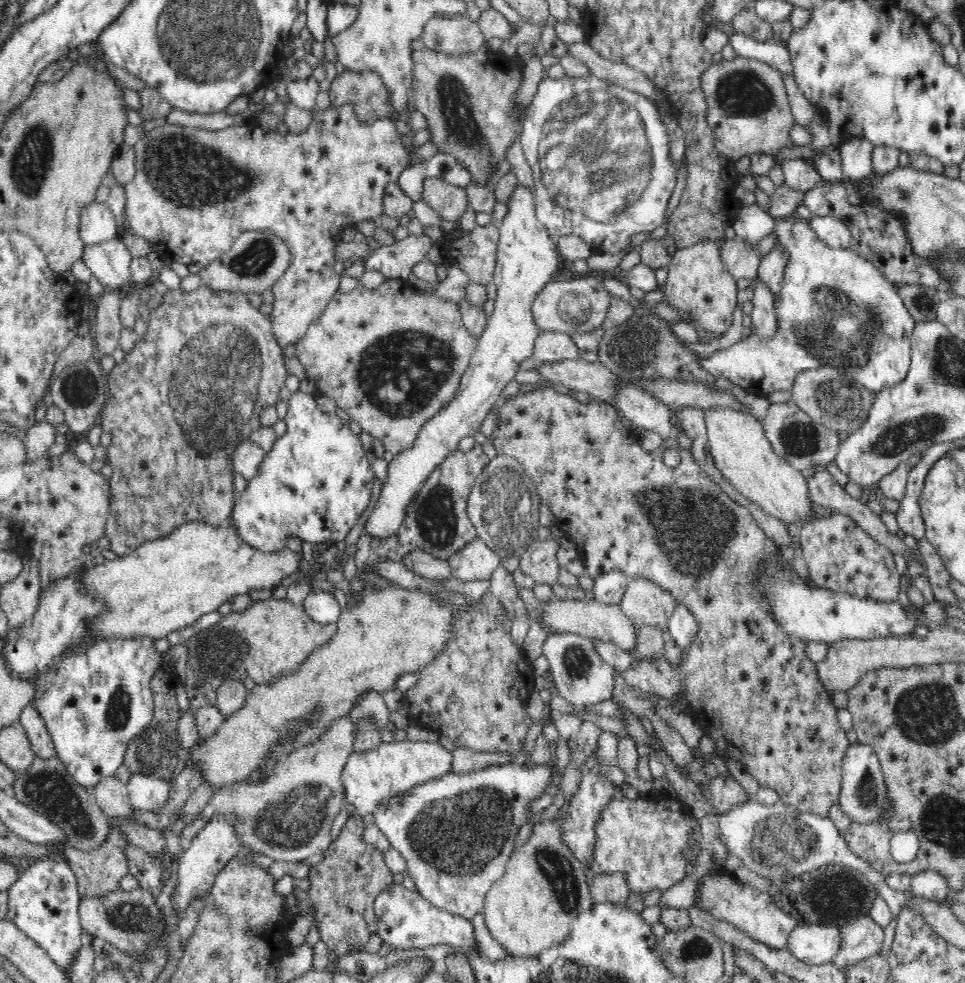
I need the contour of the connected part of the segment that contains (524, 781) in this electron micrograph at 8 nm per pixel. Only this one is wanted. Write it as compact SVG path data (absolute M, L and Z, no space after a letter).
M506 763L503 765L490 765L481 768L477 771L469 773L452 773L446 774L440 780L434 780L434 782L428 782L428 784L422 784L418 788L414 788L410 794L406 794L404 798L394 798L394 800L388 800L384 806L380 809L376 809L369 817L370 822L373 822L386 836L389 843L404 857L407 862L408 876L412 878L417 891L434 906L439 907L442 910L448 911L450 914L463 915L468 921L471 921L476 914L484 914L484 898L486 892L490 890L492 883L501 877L505 872L506 864L510 858L516 842L516 834L520 832L520 828L526 824L526 808L528 808L528 802L532 798L540 798L546 790L548 784L557 784L556 776L552 774L552 764L546 763L543 765L524 764L517 765L516 763Z

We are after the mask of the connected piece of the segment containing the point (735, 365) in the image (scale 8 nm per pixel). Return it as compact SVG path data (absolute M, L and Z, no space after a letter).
M790 216L789 218L777 219L775 227L773 228L776 234L776 242L783 243L784 247L788 248L788 262L785 266L783 285L778 292L776 298L773 300L773 308L776 311L777 331L769 337L760 337L755 333L750 335L743 335L742 339L732 345L732 348L717 350L712 353L712 356L702 360L702 368L704 372L708 372L709 376L724 376L736 384L740 384L744 390L748 392L756 392L758 396L767 397L770 392L776 390L791 390L793 388L796 376L803 371L816 369L820 367L834 367L839 368L846 376L851 376L864 390L869 390L872 393L878 393L905 378L908 374L911 362L911 336L913 328L915 327L915 320L908 309L904 306L904 301L896 293L896 287L868 260L856 254L849 248L838 249L827 246L820 237L816 236L816 231L810 227L808 220L795 219Z

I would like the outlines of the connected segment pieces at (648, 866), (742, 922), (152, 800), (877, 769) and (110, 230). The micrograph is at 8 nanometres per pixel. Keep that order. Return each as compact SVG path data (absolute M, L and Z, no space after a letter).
M615 798L602 812L594 859L597 871L626 871L630 892L645 897L650 890L666 892L687 875L684 852L693 831L698 830L691 809L679 798Z
M726 869L717 872L710 871L703 876L699 893L697 897L694 896L693 902L714 918L729 922L745 932L754 942L760 942L761 945L768 946L770 950L783 951L791 948L789 945L792 930L797 928L796 920L776 905L774 895L757 889L755 881L740 883Z
M132 773L126 783L131 808L144 811L162 810L168 804L171 781L157 775Z
M857 742L848 746L842 760L843 775L838 796L841 809L850 817L852 824L884 824L894 805L876 751L870 745Z
M92 201L80 215L80 238L85 246L119 238L116 218L107 203Z

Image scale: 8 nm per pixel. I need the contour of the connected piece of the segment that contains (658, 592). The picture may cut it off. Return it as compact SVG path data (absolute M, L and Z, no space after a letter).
M632 577L619 605L629 619L641 622L645 619L667 621L677 603L668 591L651 582L651 579Z

